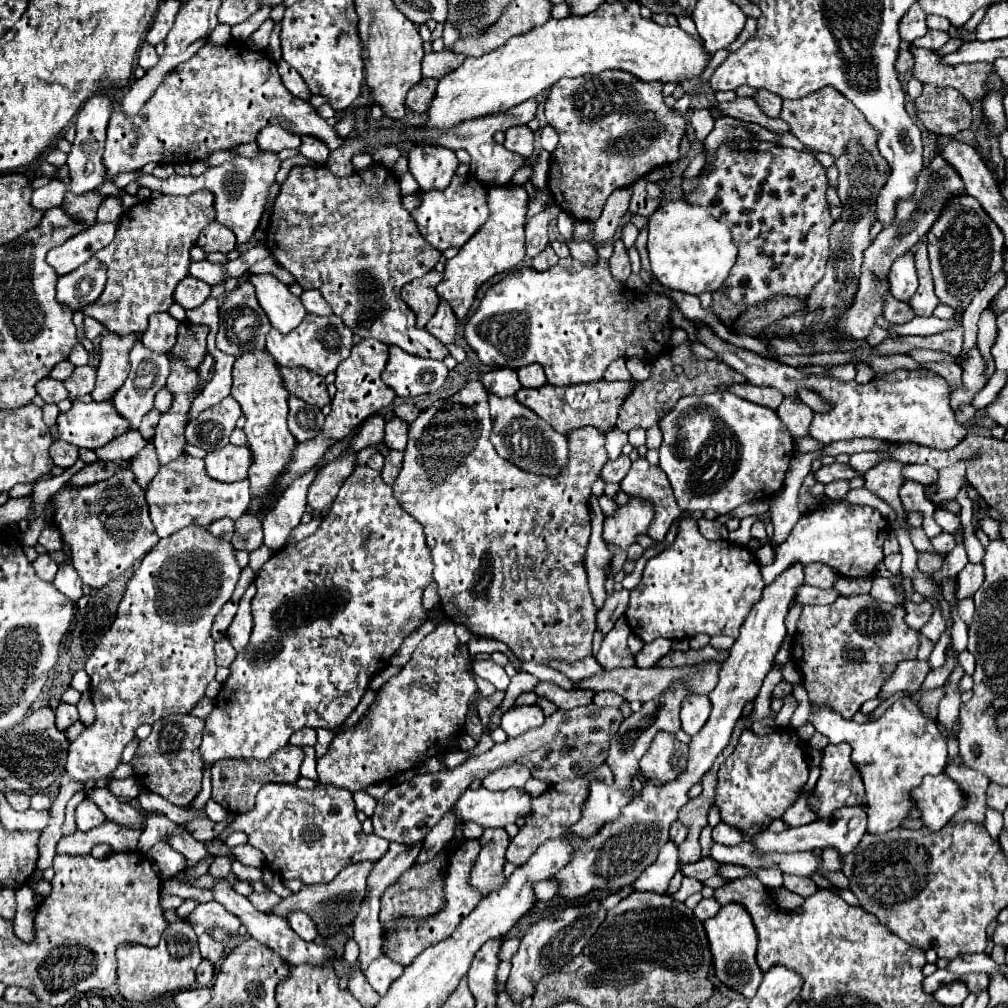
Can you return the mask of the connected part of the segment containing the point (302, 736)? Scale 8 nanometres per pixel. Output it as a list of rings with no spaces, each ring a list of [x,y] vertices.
[[[297,730],[293,736],[291,736],[291,744],[297,744],[297,746],[313,746],[317,742],[317,732],[315,730]]]

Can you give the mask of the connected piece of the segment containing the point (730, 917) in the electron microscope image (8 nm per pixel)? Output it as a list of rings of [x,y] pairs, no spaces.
[[[727,904],[719,910],[715,918],[709,918],[705,924],[705,934],[709,940],[709,948],[713,954],[713,970],[715,976],[731,990],[743,994],[747,1000],[751,1000],[761,984],[763,972],[759,970],[755,962],[757,952],[757,934],[755,926],[751,926],[751,918],[747,910],[743,910],[739,904]]]

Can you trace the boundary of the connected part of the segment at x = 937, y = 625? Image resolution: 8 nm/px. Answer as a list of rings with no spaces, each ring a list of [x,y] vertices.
[[[939,606],[935,608],[935,614],[933,614],[931,620],[927,622],[927,626],[923,626],[919,632],[921,632],[925,638],[929,638],[933,644],[939,642],[941,634],[945,632],[945,620],[943,620],[943,616],[941,616],[941,608],[939,608]]]

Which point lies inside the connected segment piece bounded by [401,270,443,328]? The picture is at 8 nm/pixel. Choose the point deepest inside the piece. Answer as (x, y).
(420, 296)

